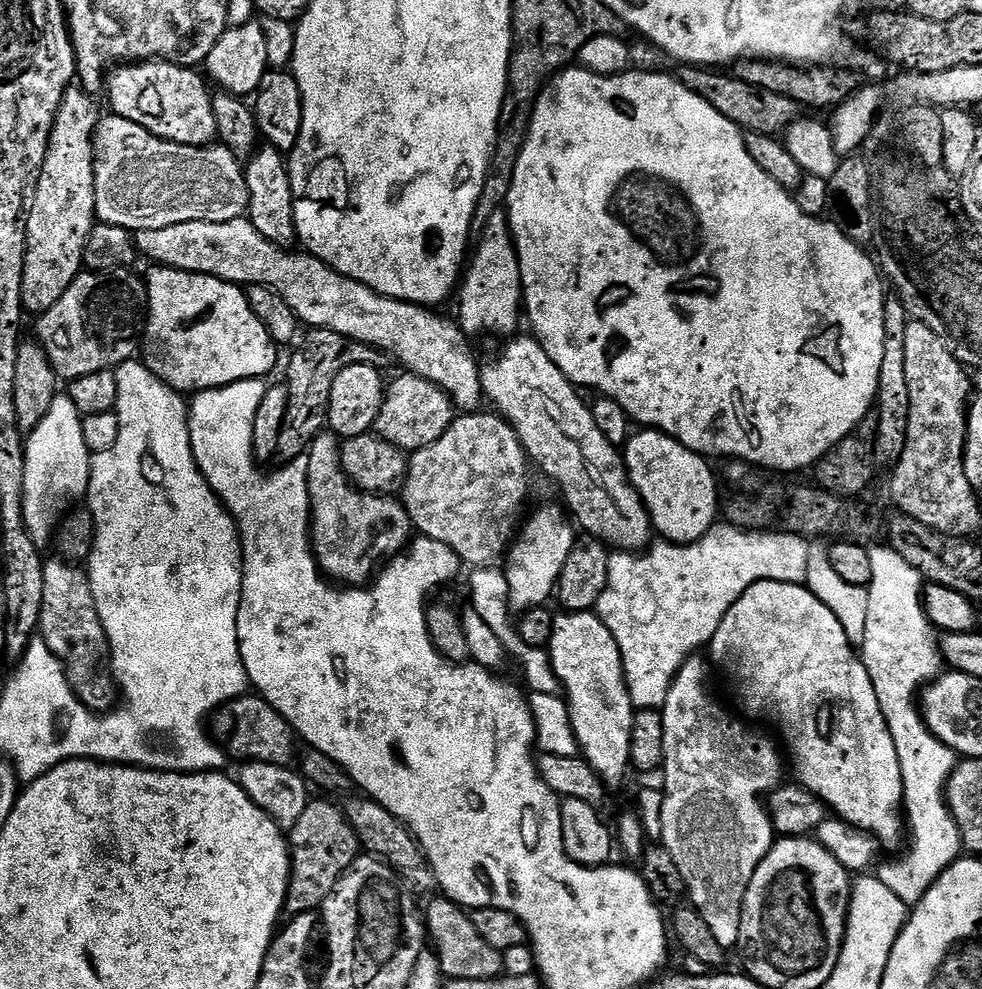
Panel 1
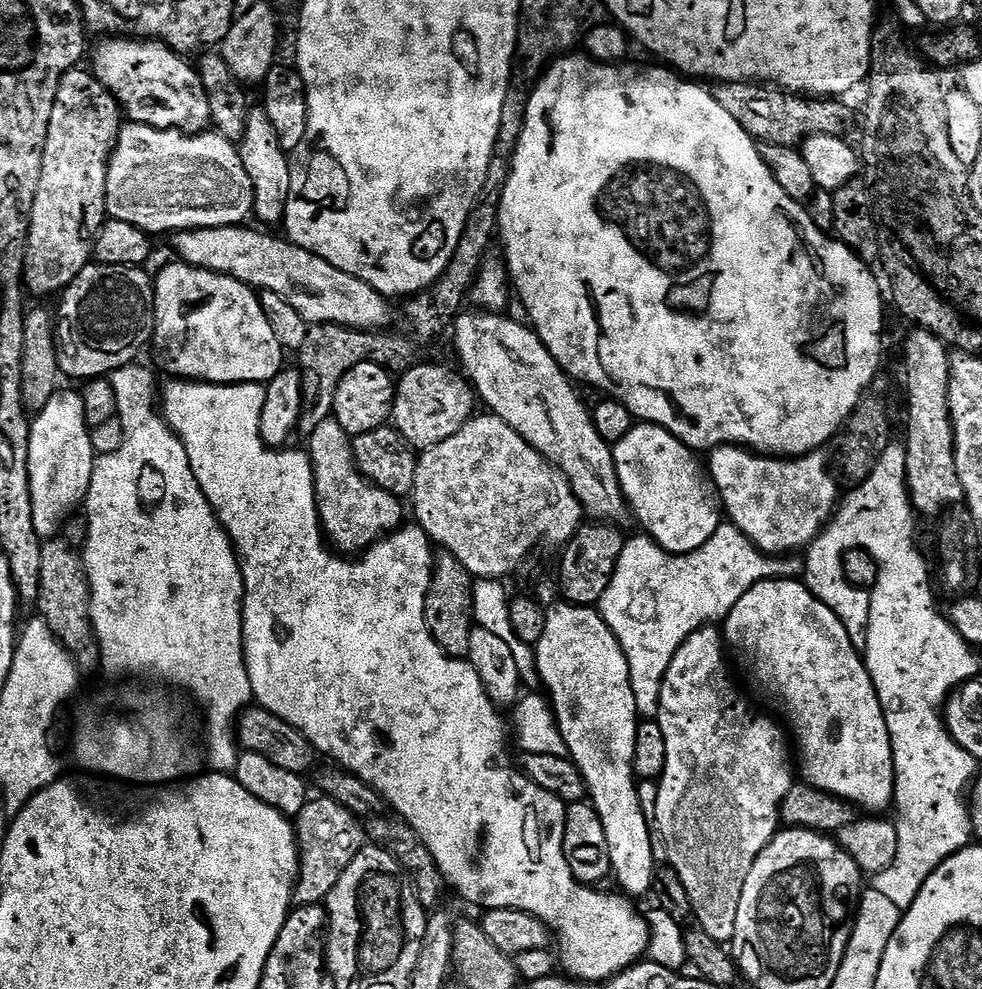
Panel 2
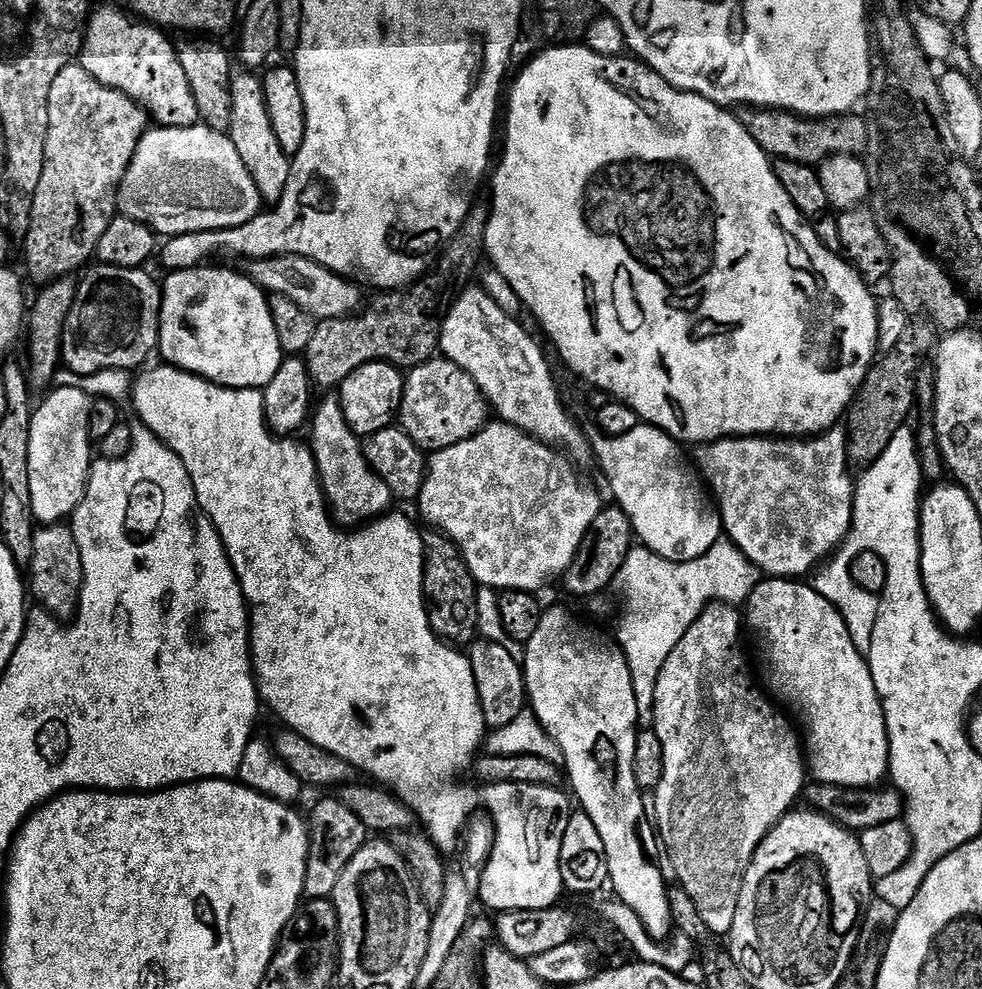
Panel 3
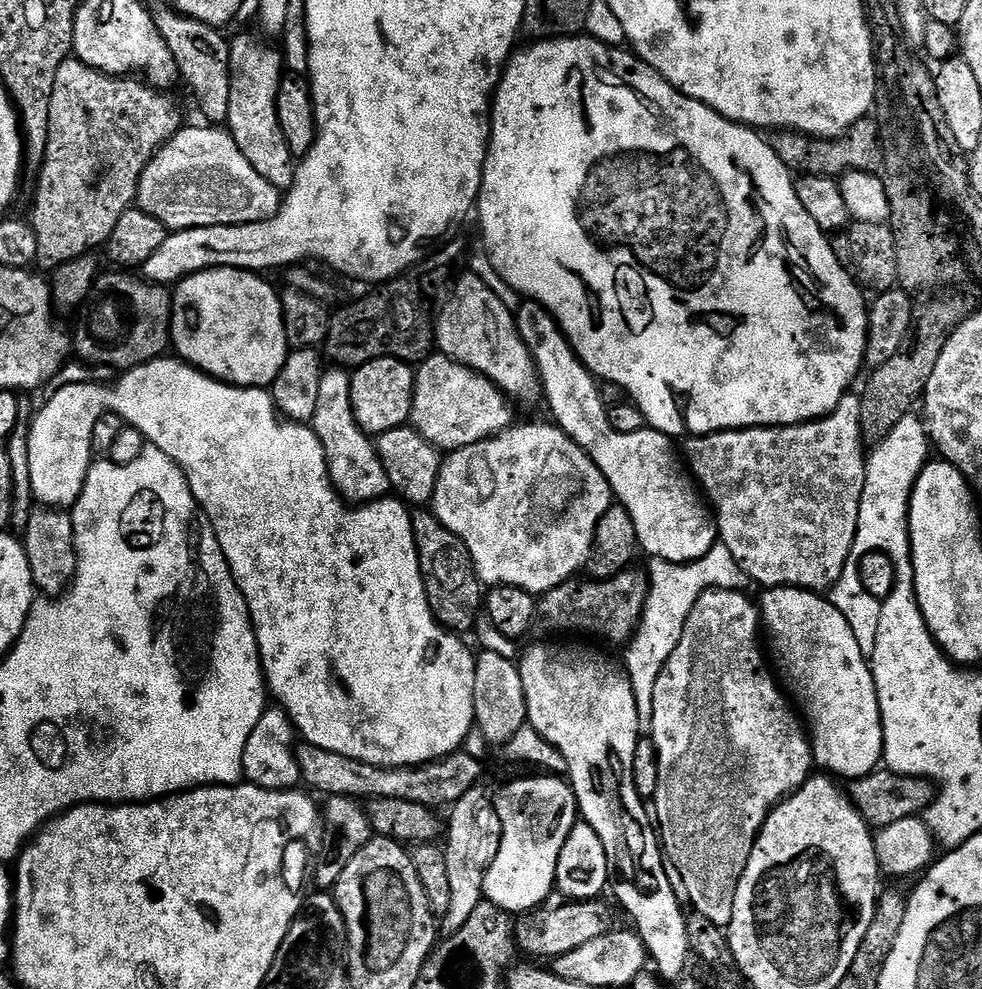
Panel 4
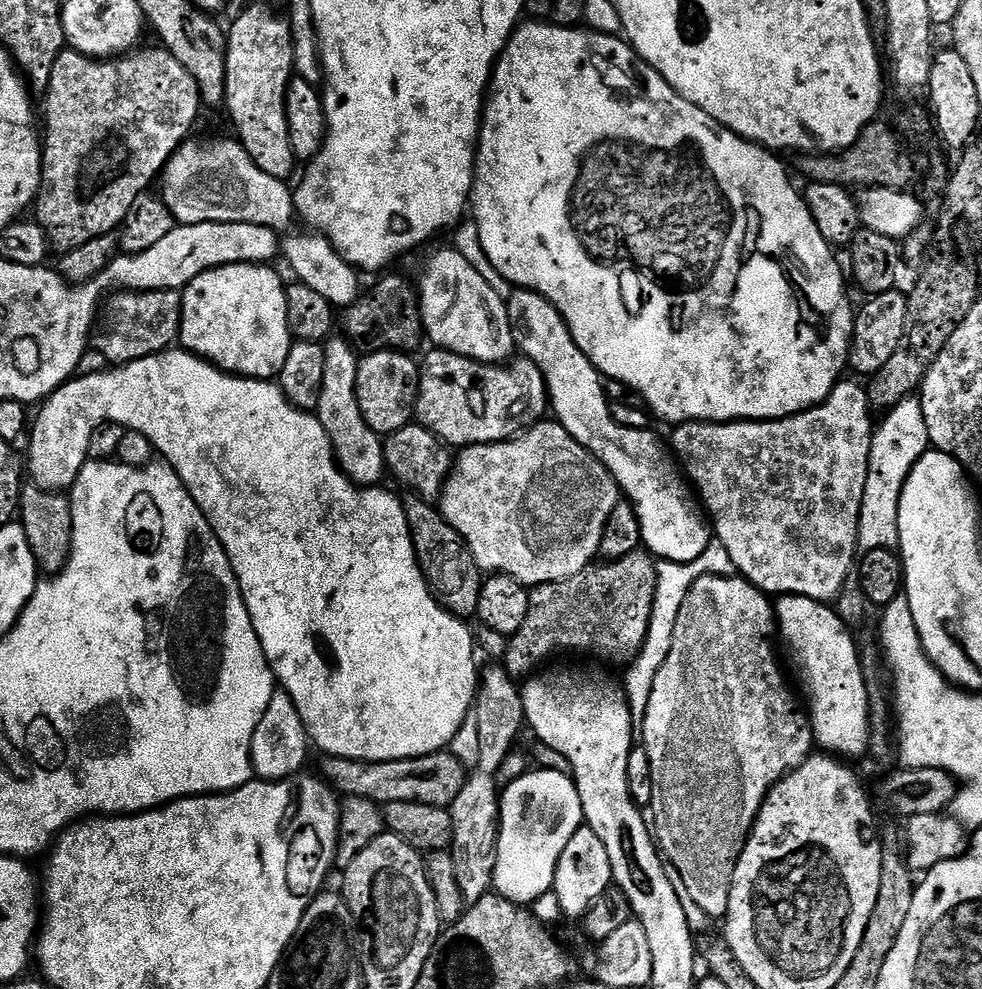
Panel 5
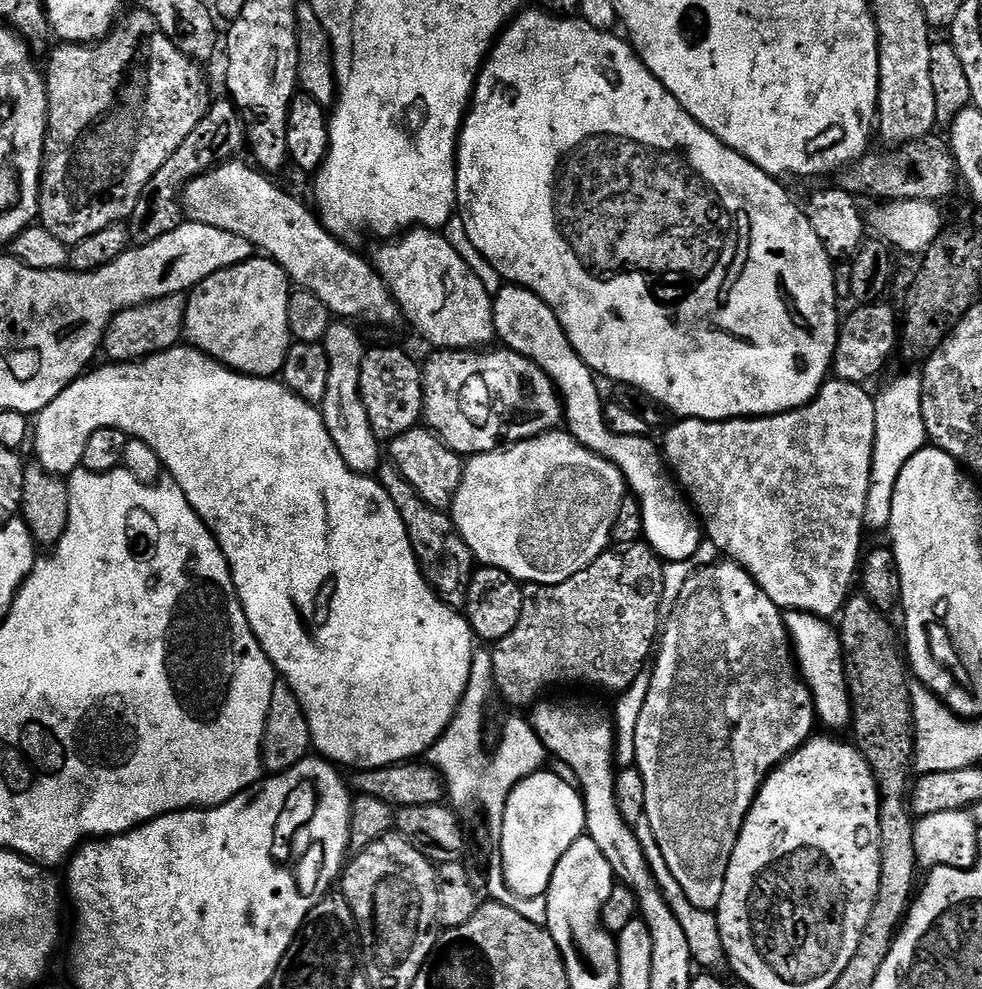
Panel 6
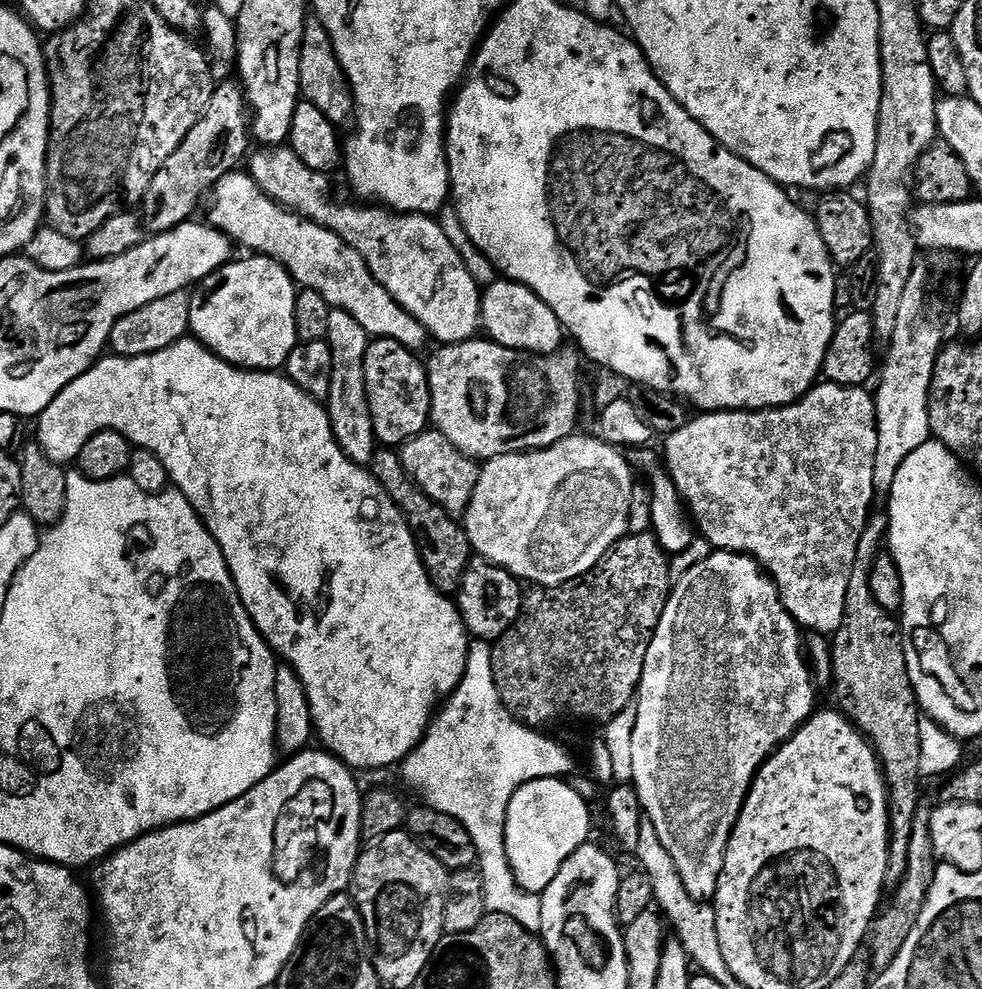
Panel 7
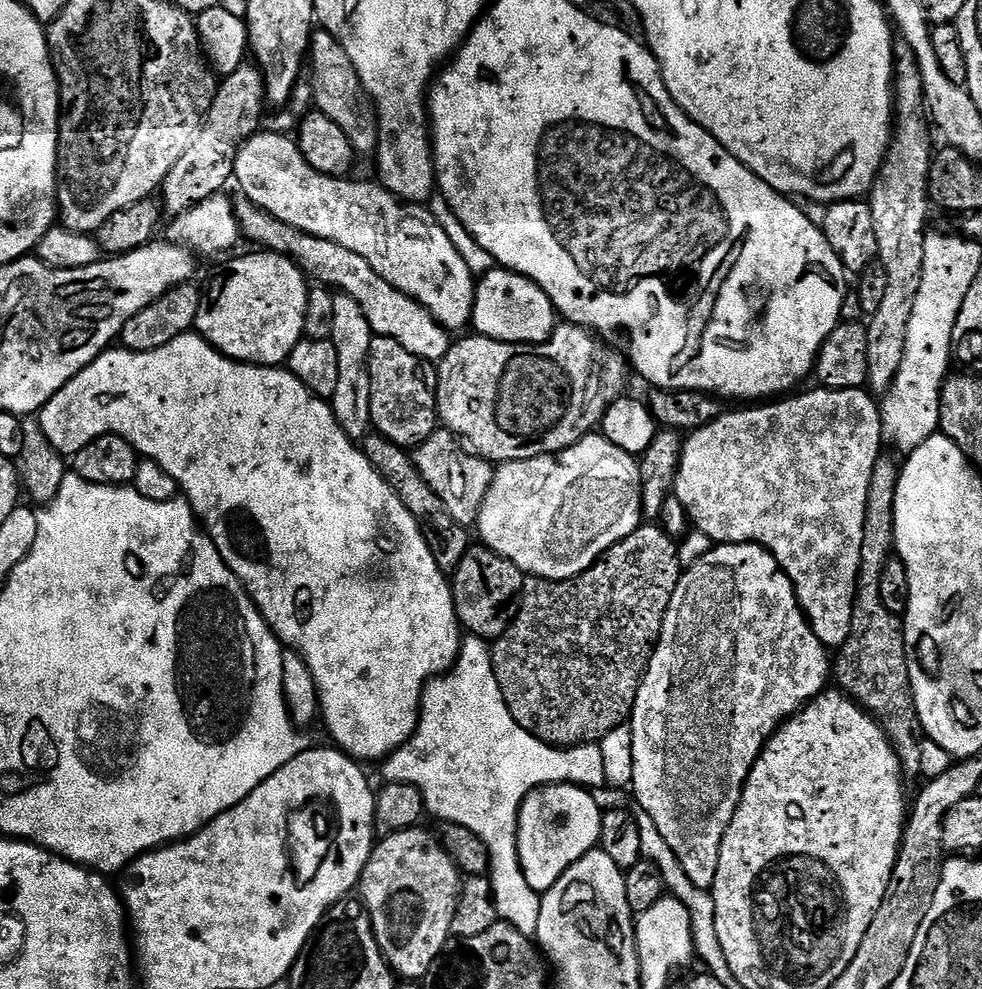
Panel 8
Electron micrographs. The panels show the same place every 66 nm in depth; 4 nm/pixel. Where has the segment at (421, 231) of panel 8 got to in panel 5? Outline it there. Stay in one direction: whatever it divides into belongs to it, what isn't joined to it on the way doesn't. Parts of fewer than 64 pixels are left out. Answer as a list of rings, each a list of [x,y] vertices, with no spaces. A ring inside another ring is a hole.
[[[440,248],[424,264],[424,273],[420,276],[420,292],[418,288],[418,307],[422,321],[422,332],[433,340],[437,349],[465,356],[479,364],[503,365],[514,356],[516,343],[512,337],[508,322],[508,306],[505,297],[499,296],[492,289],[492,284],[463,256],[452,248]]]

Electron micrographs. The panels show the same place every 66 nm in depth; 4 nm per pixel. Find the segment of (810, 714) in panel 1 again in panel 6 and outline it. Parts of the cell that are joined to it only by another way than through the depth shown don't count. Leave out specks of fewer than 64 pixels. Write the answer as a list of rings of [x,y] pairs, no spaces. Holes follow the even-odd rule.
[[[784,612],[784,625],[788,628],[788,634],[792,637],[792,647],[794,649],[794,655],[796,658],[796,663],[798,665],[798,671],[804,681],[807,684],[808,688],[812,691],[812,704],[816,707],[816,715],[818,717],[819,723],[821,725],[825,724],[825,729],[828,730],[836,730],[832,728],[844,728],[847,729],[849,725],[852,723],[852,695],[848,693],[848,675],[844,672],[844,651],[842,650],[842,646],[840,645],[840,633],[837,631],[835,627],[832,628],[827,619],[823,616],[815,616],[814,614],[810,614],[809,612]]]

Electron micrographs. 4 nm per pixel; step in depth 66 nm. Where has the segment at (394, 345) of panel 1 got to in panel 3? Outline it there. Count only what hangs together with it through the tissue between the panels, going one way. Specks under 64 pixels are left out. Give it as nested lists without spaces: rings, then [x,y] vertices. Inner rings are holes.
[[[267,256],[265,260],[254,260],[247,265],[247,275],[251,276],[259,288],[268,294],[282,294],[290,302],[298,302],[302,310],[315,316],[317,321],[333,320],[351,316],[361,311],[361,285],[351,281],[347,276],[339,276],[326,266],[301,256]]]

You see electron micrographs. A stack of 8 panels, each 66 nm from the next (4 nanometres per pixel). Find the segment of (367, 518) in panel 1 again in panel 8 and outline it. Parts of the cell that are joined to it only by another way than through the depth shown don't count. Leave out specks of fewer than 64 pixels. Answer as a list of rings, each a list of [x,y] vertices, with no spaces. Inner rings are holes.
[[[343,294],[334,295],[334,330],[332,341],[338,350],[338,387],[331,398],[332,413],[342,430],[351,440],[360,442],[373,431],[370,414],[370,342],[374,333],[362,307],[354,298]]]

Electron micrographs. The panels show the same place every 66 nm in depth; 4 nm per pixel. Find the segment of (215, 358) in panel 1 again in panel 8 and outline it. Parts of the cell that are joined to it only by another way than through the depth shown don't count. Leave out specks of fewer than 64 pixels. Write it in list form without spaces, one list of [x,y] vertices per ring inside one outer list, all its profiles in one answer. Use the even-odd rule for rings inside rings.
[[[256,250],[253,256],[240,256],[237,260],[232,260],[228,264],[225,272],[220,272],[208,284],[208,289],[203,289],[200,298],[200,309],[198,310],[198,318],[196,319],[195,331],[203,336],[212,347],[217,348],[221,354],[228,356],[232,360],[239,360],[241,364],[258,364],[261,366],[280,366],[285,363],[290,354],[290,350],[294,350],[294,346],[304,336],[304,319],[306,318],[306,302],[308,301],[309,281],[306,279],[300,266],[295,264],[293,260],[289,260],[287,256],[281,256],[278,252],[269,252],[267,250]]]

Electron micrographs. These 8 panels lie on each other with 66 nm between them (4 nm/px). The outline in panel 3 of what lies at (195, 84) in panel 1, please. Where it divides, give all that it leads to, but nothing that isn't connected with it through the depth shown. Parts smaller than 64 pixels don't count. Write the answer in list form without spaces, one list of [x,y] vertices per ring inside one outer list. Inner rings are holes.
[[[119,7],[100,8],[91,13],[86,21],[84,30],[84,46],[80,50],[78,63],[102,86],[110,86],[132,100],[140,101],[145,112],[159,127],[162,128],[190,128],[200,120],[198,102],[190,90],[190,82],[182,70],[182,62],[176,57],[176,44],[168,41],[161,29],[139,19],[133,18],[127,11]]]

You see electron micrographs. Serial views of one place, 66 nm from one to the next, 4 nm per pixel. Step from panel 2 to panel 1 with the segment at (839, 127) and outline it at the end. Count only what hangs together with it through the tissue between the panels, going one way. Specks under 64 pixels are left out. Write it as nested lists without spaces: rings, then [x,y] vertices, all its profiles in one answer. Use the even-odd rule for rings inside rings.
[[[684,66],[679,70],[681,71],[678,72],[679,82],[682,86],[686,86],[686,90],[710,102],[710,106],[714,106],[718,114],[730,118],[730,122],[734,122],[744,132],[757,132],[776,138],[801,115],[801,105],[791,100],[789,96],[774,94],[774,90],[762,90],[758,86],[750,86],[750,82],[742,82],[735,74],[723,76],[720,73],[723,71],[713,70],[708,66]]]

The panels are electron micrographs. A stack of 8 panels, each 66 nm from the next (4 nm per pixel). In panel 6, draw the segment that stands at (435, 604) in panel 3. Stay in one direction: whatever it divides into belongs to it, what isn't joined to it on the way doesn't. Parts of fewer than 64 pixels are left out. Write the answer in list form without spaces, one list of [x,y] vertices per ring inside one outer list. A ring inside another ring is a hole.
[[[391,462],[381,463],[378,479],[386,494],[390,494],[394,506],[398,506],[398,514],[402,514],[410,546],[414,550],[416,561],[420,564],[421,572],[424,573],[424,579],[442,602],[446,602],[454,609],[463,609],[468,603],[474,557],[470,546],[466,546],[466,542],[458,534],[451,515],[447,511],[430,506],[423,500],[418,490],[414,490],[414,486],[410,486],[410,482],[402,478],[400,471]]]

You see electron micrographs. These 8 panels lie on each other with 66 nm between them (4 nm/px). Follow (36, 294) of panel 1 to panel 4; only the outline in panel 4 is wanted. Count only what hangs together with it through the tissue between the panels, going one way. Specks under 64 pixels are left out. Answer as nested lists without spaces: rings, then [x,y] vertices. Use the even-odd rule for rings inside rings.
[[[75,58],[66,59],[62,62],[62,66],[58,66],[58,74],[54,74],[54,90],[50,98],[48,145],[44,155],[44,164],[39,170],[38,179],[35,181],[35,183],[37,182],[36,201],[32,204],[32,216],[30,215],[30,223],[37,238],[38,252],[36,258],[39,267],[42,266],[45,270],[51,270],[62,266],[62,262],[70,262],[70,258],[89,255],[93,250],[96,250],[99,244],[100,247],[107,245],[110,234],[114,234],[114,226],[118,226],[118,218],[122,218],[122,214],[127,208],[133,207],[144,167],[151,162],[152,155],[182,127],[180,108],[168,95],[167,91],[154,88],[143,79],[129,78],[128,76],[109,76],[107,72],[99,72],[97,68],[86,66],[82,61]]]

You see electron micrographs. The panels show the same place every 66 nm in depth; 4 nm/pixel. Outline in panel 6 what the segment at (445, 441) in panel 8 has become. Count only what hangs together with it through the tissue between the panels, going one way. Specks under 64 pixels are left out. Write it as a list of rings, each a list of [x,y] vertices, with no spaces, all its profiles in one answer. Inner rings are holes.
[[[417,426],[406,430],[406,434],[398,434],[398,438],[387,445],[386,452],[392,455],[389,456],[391,463],[395,464],[402,478],[406,478],[406,482],[418,490],[423,500],[441,510],[451,509],[465,466],[459,452],[450,450],[450,446],[446,446],[446,442],[442,442],[442,438],[427,426]]]

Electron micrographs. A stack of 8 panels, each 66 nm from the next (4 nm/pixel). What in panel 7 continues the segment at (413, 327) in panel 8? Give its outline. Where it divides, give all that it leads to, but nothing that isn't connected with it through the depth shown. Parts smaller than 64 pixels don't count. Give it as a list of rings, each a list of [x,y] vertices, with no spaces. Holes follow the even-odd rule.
[[[244,170],[226,173],[212,189],[211,200],[212,209],[209,210],[208,217],[206,217],[207,223],[223,232],[229,240],[235,242],[239,247],[241,244],[242,247],[249,248],[247,250],[249,253],[277,260],[301,289],[318,290],[318,294],[326,298],[331,308],[344,309],[356,318],[368,332],[369,337],[396,340],[412,351],[421,351],[420,348],[428,340],[425,328],[374,278],[373,272],[366,266],[361,254],[348,243],[343,242],[338,234],[318,226],[313,220],[305,220],[297,212],[292,212],[289,208],[272,200],[259,188],[258,182],[254,182],[254,178]]]

